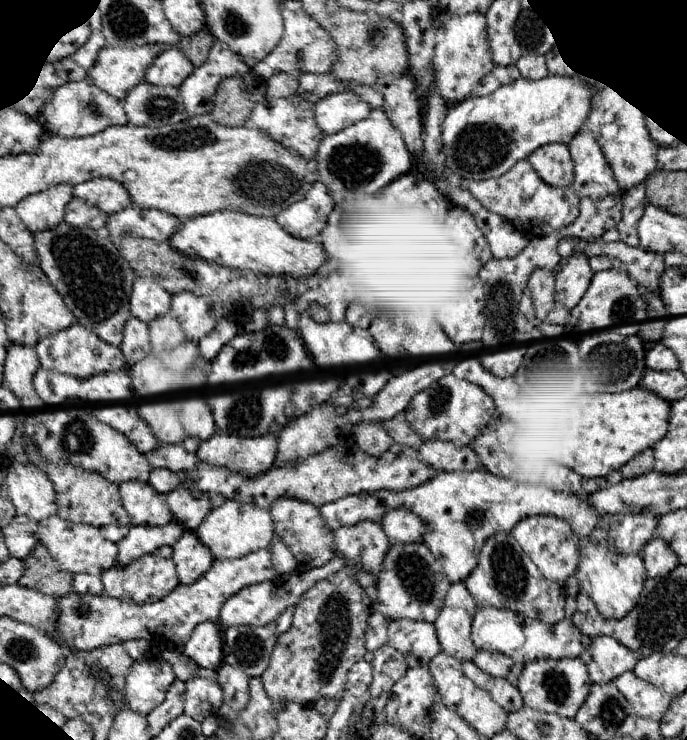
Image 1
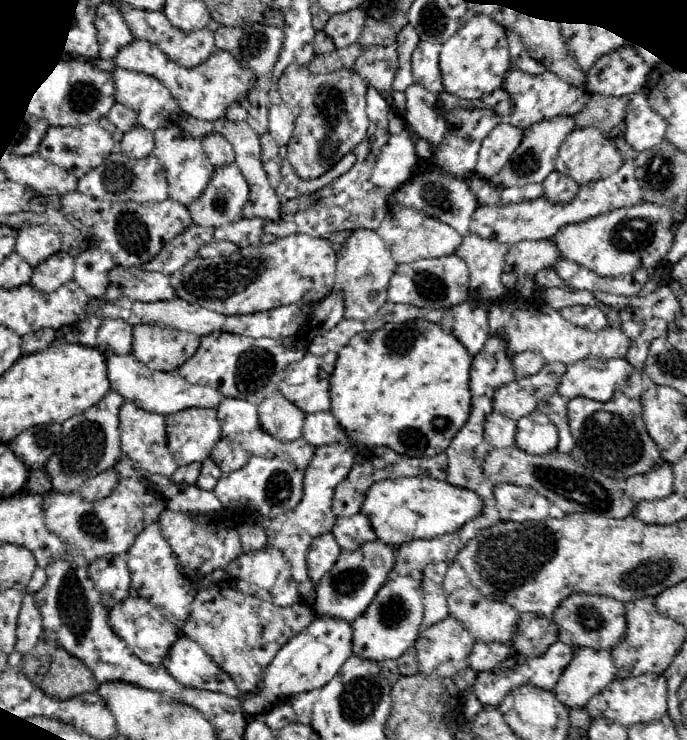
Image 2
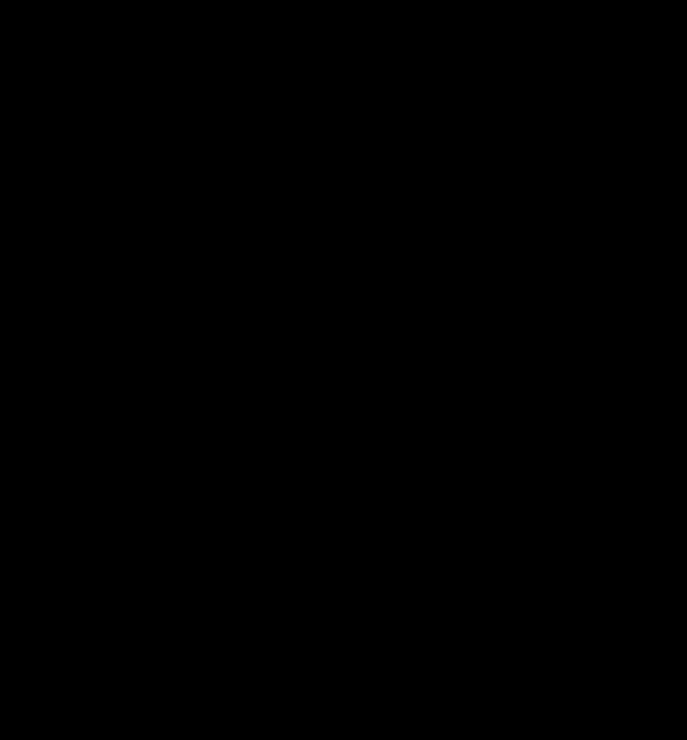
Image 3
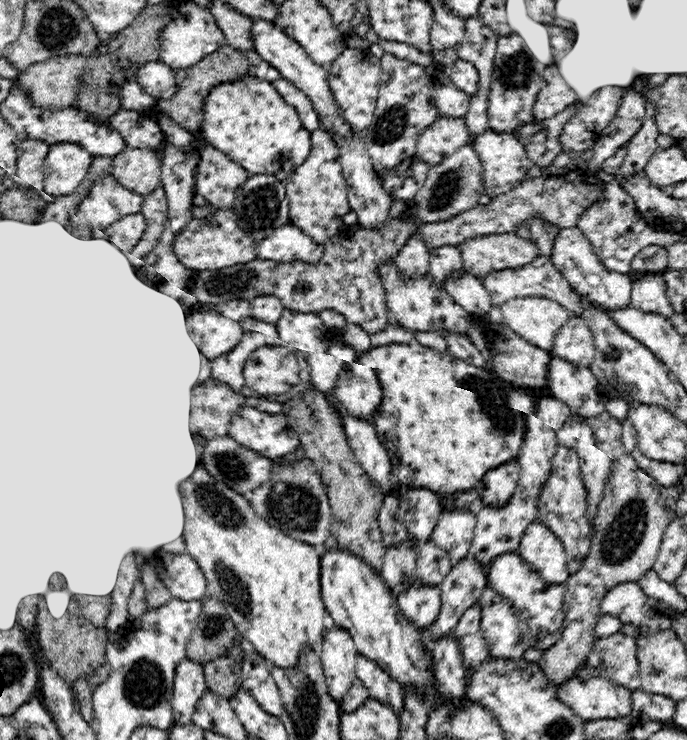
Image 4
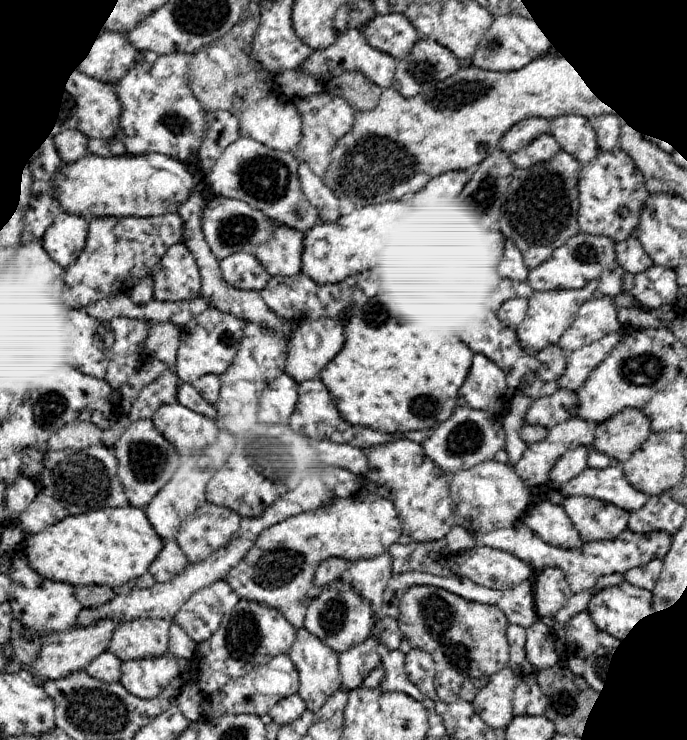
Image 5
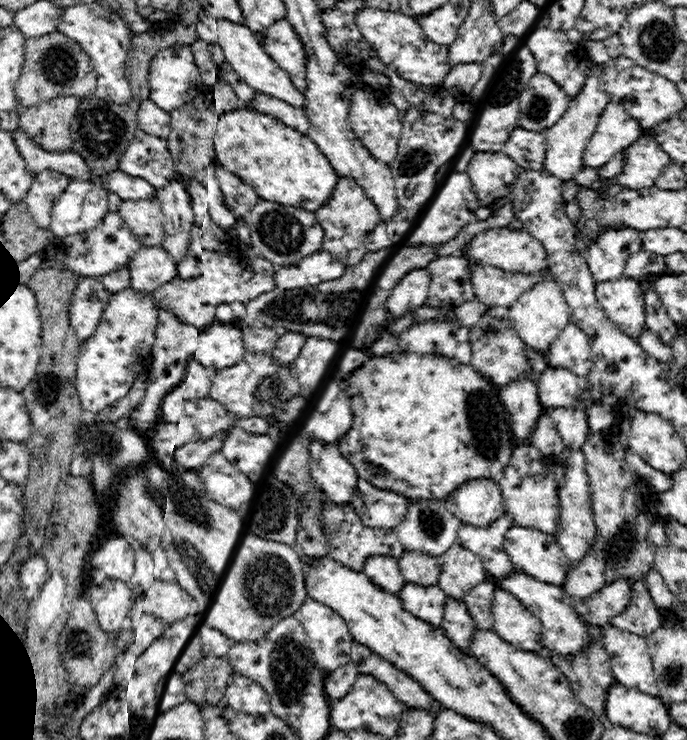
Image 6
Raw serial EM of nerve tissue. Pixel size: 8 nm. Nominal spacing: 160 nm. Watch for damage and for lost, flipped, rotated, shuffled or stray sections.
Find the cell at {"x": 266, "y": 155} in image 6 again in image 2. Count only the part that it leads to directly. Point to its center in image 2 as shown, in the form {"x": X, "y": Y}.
{"x": 59, "y": 383}

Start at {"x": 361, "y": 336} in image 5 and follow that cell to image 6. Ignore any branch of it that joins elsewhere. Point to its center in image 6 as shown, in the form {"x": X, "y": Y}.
{"x": 426, "y": 429}

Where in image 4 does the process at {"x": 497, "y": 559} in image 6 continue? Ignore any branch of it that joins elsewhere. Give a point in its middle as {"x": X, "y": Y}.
{"x": 497, "y": 531}

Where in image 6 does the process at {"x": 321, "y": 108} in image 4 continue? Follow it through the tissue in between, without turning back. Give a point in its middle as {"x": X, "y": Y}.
{"x": 242, "y": 50}

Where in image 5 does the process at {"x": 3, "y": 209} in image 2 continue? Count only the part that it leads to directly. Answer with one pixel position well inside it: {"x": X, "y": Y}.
{"x": 170, "y": 723}

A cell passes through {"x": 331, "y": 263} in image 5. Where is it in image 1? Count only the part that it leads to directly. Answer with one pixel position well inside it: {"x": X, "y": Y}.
{"x": 242, "y": 242}

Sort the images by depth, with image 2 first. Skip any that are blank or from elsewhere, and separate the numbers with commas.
2, 5, 1, 4, 6

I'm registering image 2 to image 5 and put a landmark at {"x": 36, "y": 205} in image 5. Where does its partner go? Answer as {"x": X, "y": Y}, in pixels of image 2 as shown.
{"x": 192, "y": 702}

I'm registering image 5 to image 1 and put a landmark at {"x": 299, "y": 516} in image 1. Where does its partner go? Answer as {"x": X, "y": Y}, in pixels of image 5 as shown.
{"x": 425, "y": 512}

